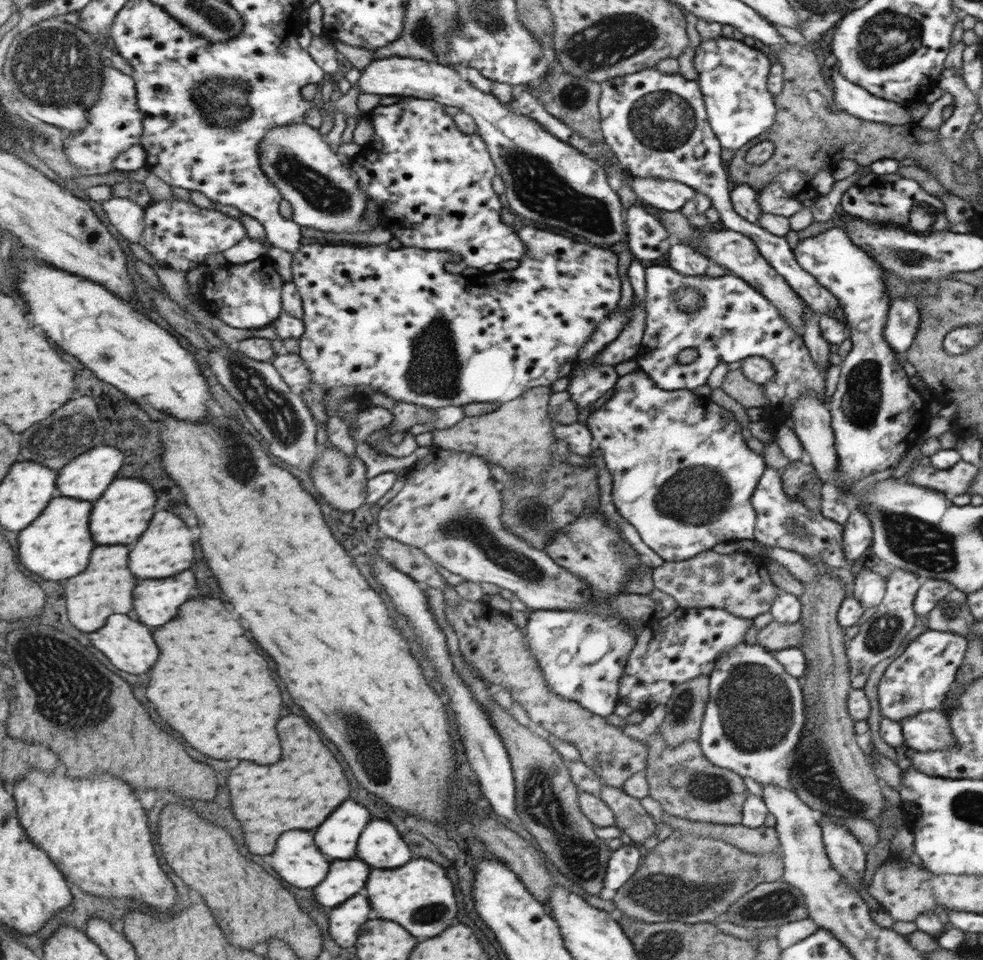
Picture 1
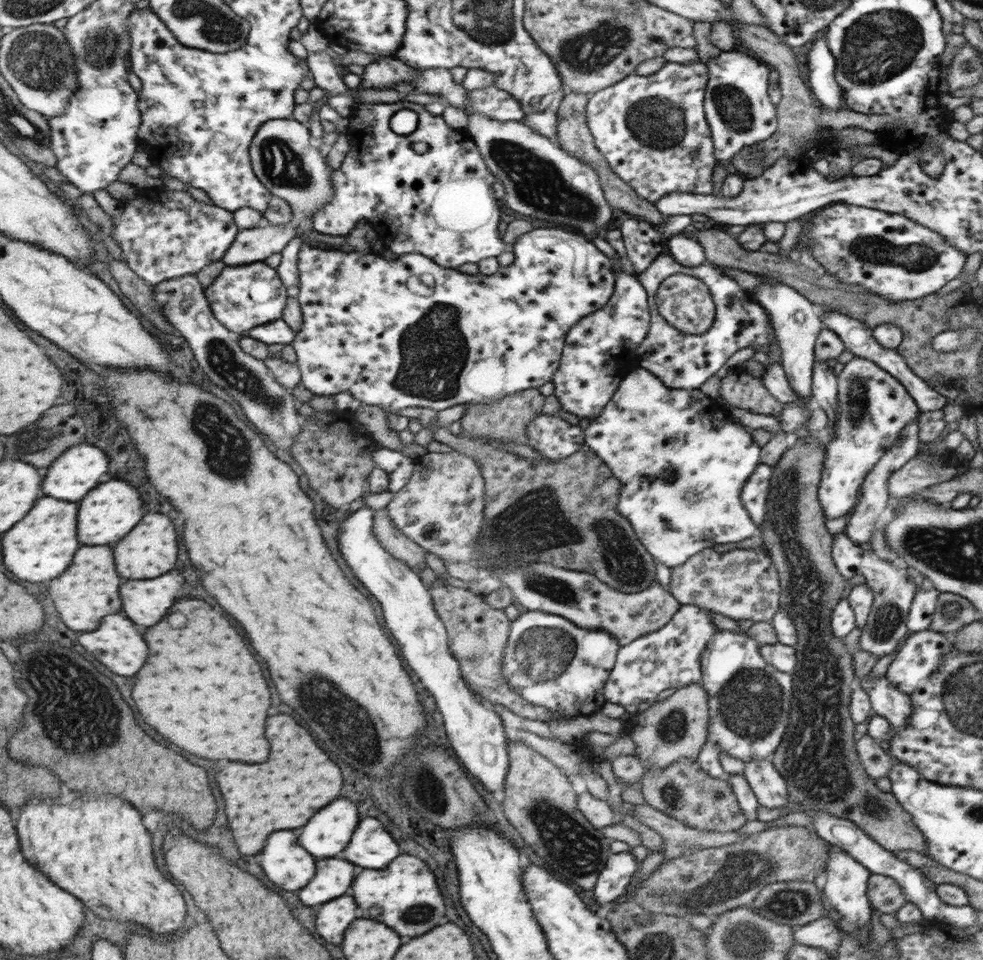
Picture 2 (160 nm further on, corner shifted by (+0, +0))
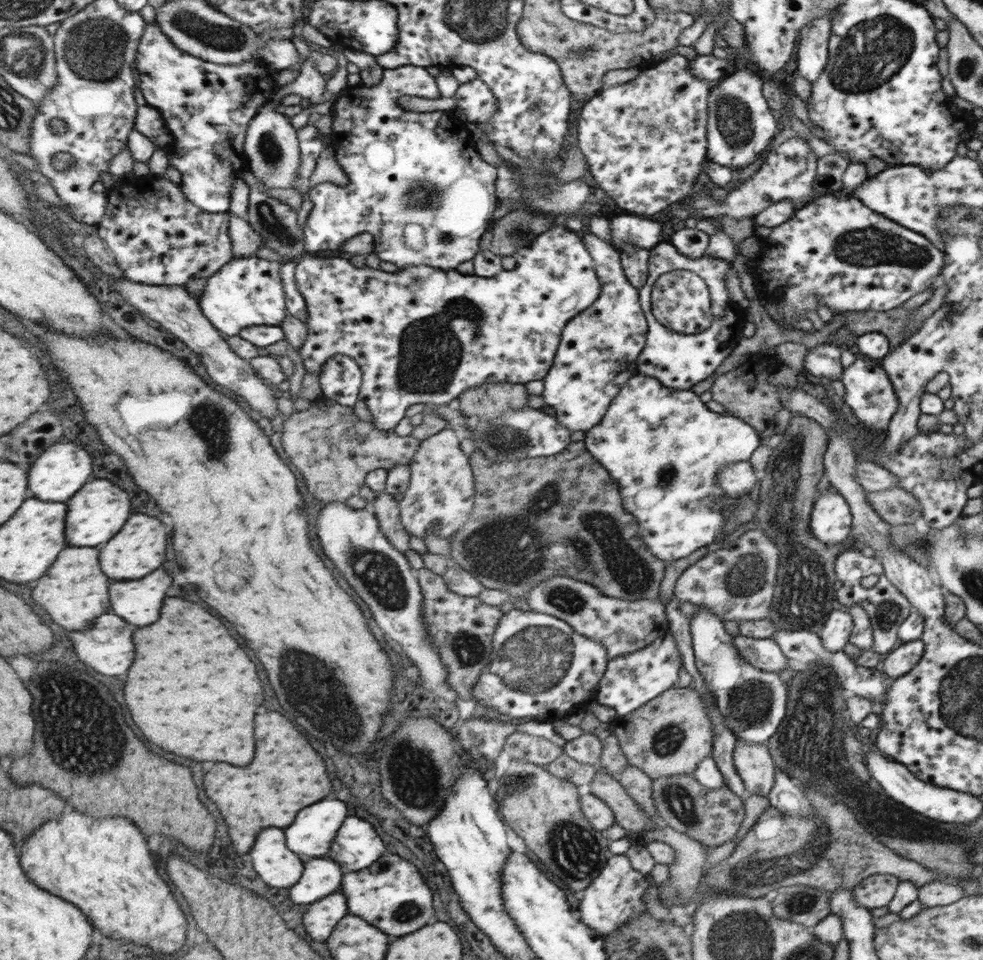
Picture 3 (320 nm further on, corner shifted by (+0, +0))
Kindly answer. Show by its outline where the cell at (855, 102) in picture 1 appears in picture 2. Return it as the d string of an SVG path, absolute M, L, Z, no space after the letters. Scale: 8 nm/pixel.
M825 37L817 38L809 48L806 57L808 82L810 89L821 104L831 110L844 110L844 96L836 83L836 58L828 49Z

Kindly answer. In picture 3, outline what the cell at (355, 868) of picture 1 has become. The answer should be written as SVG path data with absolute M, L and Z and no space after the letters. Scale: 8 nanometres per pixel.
M315 858L305 862L303 878L291 888L291 900L295 904L313 904L337 890L341 890L343 868L337 862Z

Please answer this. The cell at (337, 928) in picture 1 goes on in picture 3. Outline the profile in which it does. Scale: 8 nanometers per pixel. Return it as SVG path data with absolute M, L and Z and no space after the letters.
M331 894L329 898L315 902L313 906L309 906L309 910L305 912L305 932L311 939L317 939L325 942L333 928L349 914L347 908L347 898L343 894Z

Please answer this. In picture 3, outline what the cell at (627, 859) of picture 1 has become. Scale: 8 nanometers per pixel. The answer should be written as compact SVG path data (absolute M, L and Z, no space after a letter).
M609 855L604 868L588 884L588 888L584 889L583 896L580 896L581 900L579 900L577 910L581 922L584 922L585 926L592 927L593 930L596 930L596 934L600 934L605 939L645 911L643 908L645 888L647 888L645 876L635 872L629 866L625 855Z

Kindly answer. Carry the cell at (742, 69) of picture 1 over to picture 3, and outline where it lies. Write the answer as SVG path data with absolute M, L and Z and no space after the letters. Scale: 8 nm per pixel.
M743 67L731 68L727 76L711 86L707 96L707 158L718 166L730 167L735 172L736 166L747 166L757 160L769 140L778 134L777 122L767 110L761 87L767 78L760 73Z

